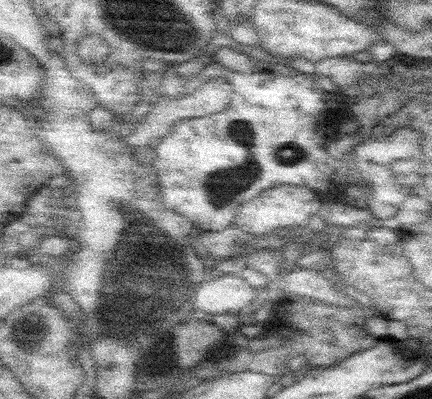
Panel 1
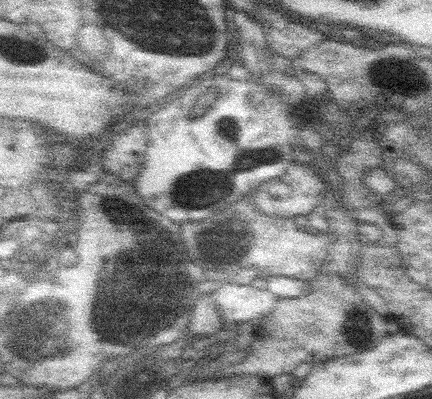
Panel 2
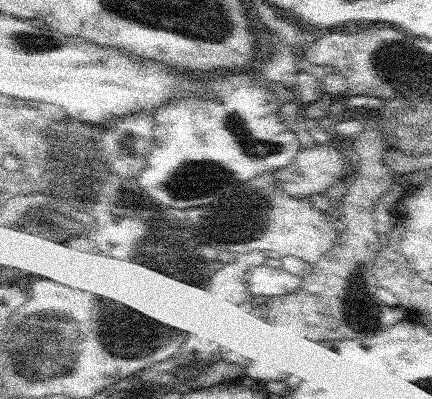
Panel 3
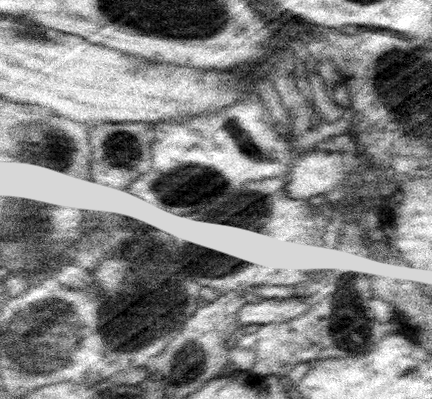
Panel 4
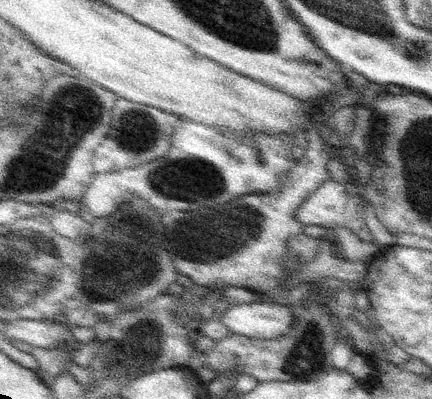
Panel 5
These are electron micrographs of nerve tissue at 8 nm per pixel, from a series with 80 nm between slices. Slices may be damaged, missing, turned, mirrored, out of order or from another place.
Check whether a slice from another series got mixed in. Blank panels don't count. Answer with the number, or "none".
none

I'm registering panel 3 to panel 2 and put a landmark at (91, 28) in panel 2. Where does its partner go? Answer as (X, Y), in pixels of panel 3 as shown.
(95, 14)

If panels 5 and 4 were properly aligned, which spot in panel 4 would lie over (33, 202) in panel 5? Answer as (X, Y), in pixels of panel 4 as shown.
(40, 272)

